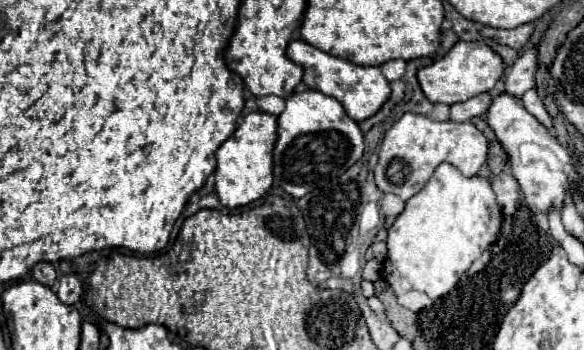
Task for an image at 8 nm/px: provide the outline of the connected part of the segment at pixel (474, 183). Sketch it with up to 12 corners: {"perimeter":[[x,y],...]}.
{"perimeter":[[440,163],[388,229],[384,279],[438,299],[496,243],[484,177]]}

